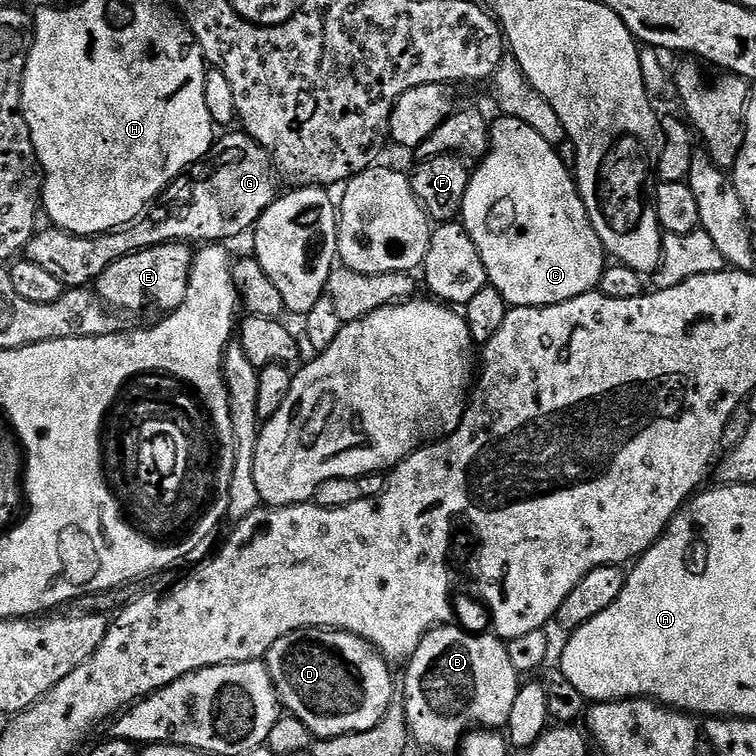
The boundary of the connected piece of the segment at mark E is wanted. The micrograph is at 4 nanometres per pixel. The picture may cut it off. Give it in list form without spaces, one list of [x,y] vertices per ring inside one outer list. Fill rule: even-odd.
[[[163,244],[126,258],[118,258],[114,266],[106,266],[96,280],[94,291],[109,309],[117,313],[140,312],[144,304],[161,308],[161,313],[177,312],[186,302],[186,290],[190,282],[193,249],[188,244]]]

